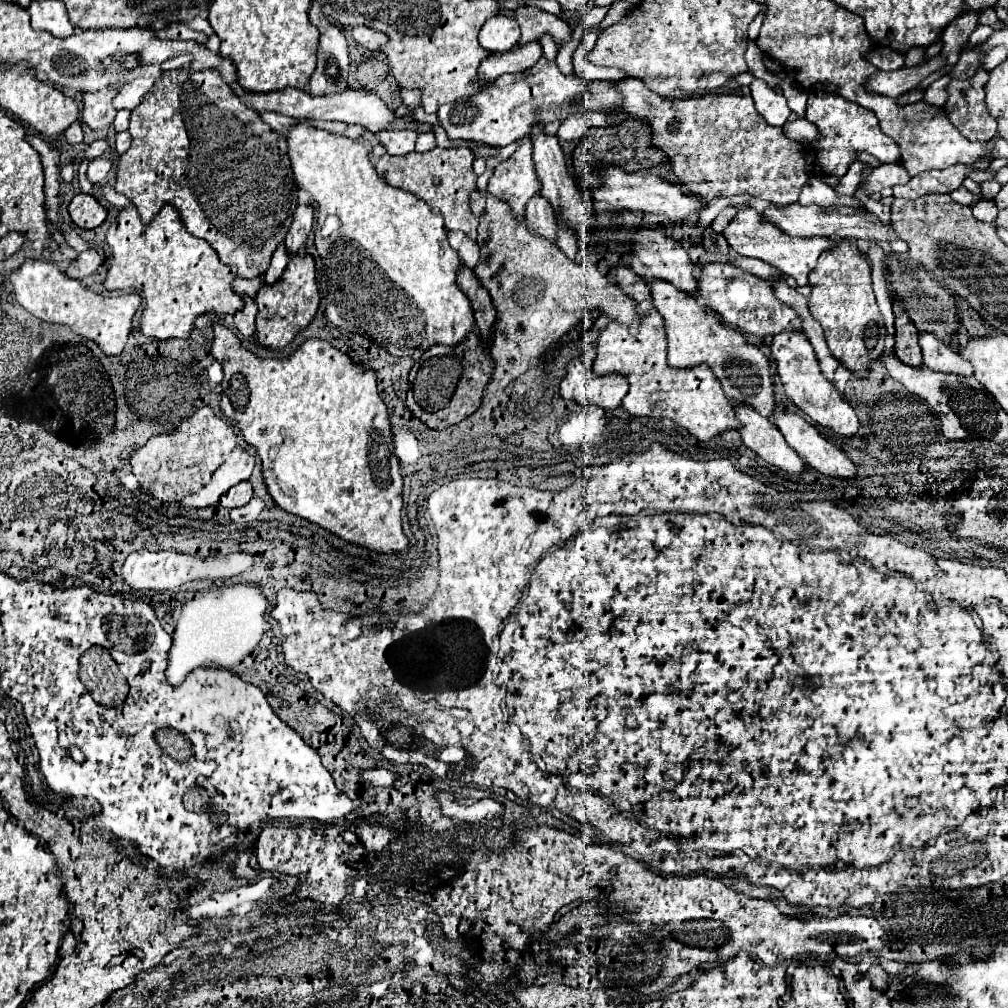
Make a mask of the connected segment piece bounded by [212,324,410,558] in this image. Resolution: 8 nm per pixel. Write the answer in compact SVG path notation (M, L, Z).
M214 324L212 330L212 356L224 368L222 414L236 422L244 442L258 452L264 484L276 506L350 544L394 558L404 556L410 540L402 530L402 476L394 454L390 418L378 396L374 372L352 364L346 354L332 348L326 340L310 338L286 360L262 360L248 352L226 326Z

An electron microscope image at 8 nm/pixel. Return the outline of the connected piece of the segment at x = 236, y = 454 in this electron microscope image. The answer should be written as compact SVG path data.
M236 448L230 454L230 458L212 474L210 482L198 494L186 496L180 504L188 508L216 506L220 494L226 494L232 486L250 478L252 468L254 468L254 456L248 454L248 450L244 448Z

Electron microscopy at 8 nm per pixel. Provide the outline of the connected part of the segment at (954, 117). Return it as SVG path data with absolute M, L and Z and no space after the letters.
M978 70L974 78L950 80L948 102L944 112L954 128L970 142L988 142L996 136L996 120L988 114L984 104L984 86L988 72Z

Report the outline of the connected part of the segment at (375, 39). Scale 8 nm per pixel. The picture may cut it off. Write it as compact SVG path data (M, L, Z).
M358 26L352 30L352 36L354 40L360 44L360 46L366 46L370 50L378 50L378 46L382 42L386 42L386 34L378 34L376 30L370 30L366 26Z

